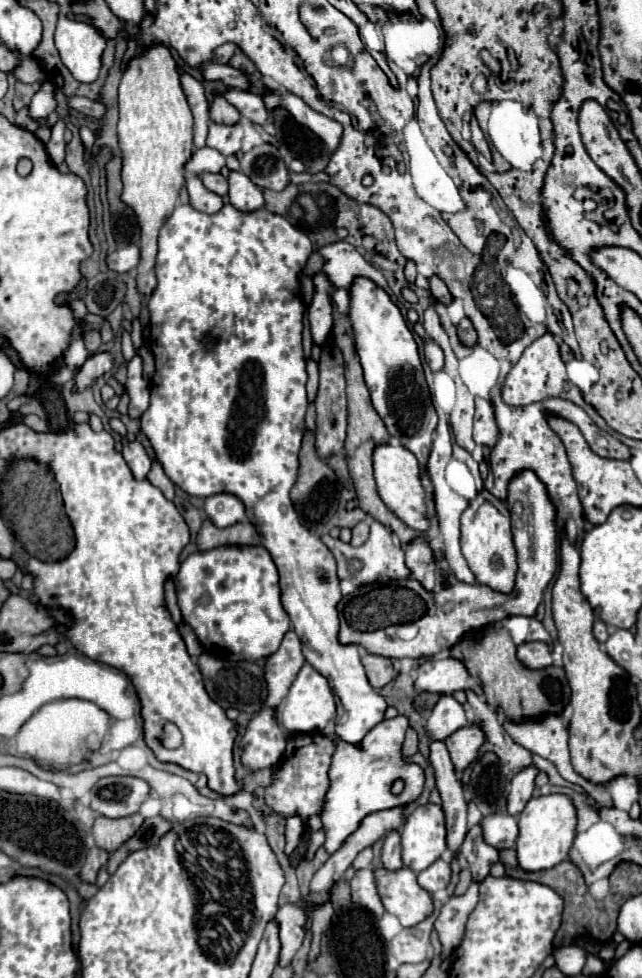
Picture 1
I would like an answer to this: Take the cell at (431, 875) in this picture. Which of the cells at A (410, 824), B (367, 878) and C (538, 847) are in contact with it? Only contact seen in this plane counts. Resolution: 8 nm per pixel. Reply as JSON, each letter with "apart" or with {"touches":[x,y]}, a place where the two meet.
{"A":{"touches":[428,866]},"B":"apart","C":"apart"}

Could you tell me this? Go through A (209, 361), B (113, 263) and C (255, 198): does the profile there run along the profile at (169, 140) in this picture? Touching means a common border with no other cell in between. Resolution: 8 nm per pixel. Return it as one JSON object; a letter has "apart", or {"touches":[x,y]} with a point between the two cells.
{"A":{"touches":[157,248]},"B":{"touches":[139,259]},"C":"apart"}

